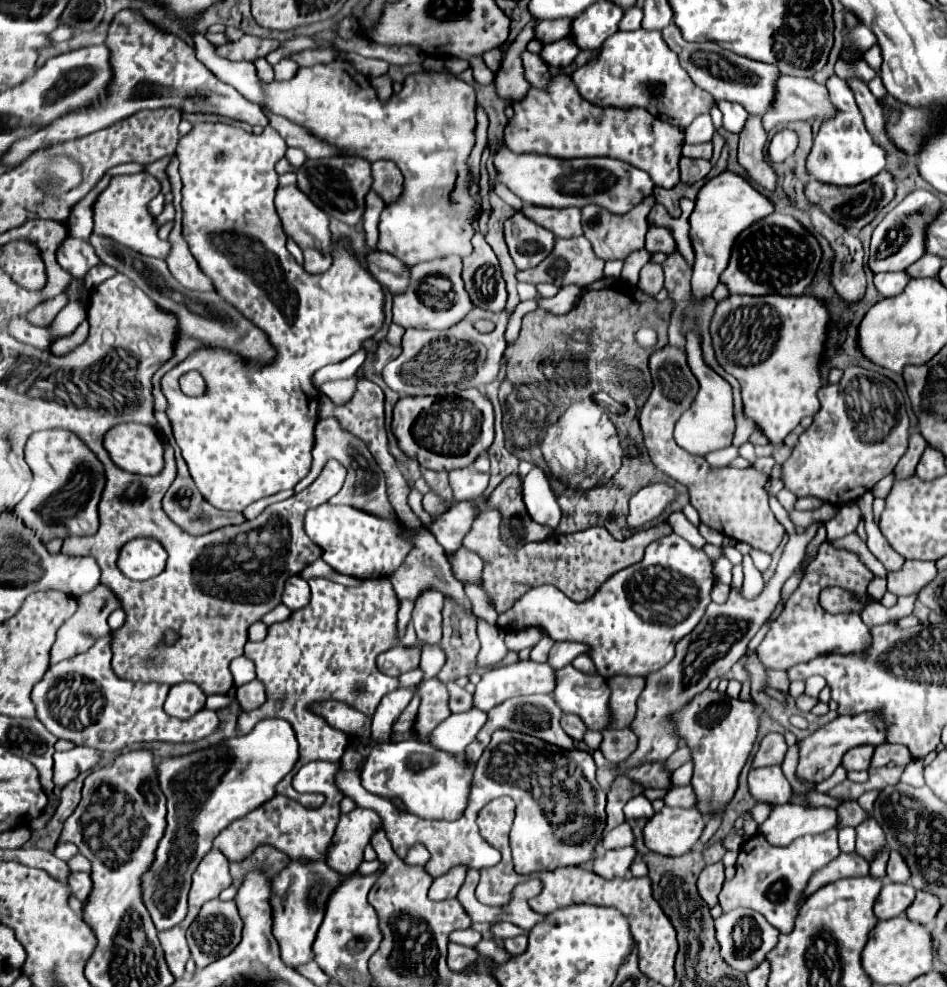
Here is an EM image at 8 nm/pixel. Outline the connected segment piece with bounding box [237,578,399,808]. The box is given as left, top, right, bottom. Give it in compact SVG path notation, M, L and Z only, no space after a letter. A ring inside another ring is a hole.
M369 578L369 580L363 580L357 588L347 588L347 586L341 586L341 584L328 579L310 579L308 583L311 589L311 604L307 604L303 610L295 612L293 618L269 626L269 634L267 634L265 642L247 642L245 656L255 664L257 678L265 684L267 700L265 700L265 704L254 710L242 711L238 716L237 729L239 734L249 734L255 728L255 724L265 720L265 718L287 720L297 734L299 762L275 786L275 794L299 800L305 808L319 808L325 802L325 796L323 794L299 794L299 792L295 792L291 788L291 776L294 776L299 768L307 762L313 762L313 760L335 762L335 760L339 760L343 756L347 744L351 742L351 736L347 736L341 730L331 728L319 714L311 712L309 704L323 702L323 700L337 700L337 702L345 702L345 704L353 706L355 710L363 712L365 716L371 718L375 714L375 708L379 706L379 700L387 692L393 692L399 688L397 678L385 676L375 666L377 654L381 654L385 648L389 648L389 644L395 646L399 642L399 630L397 630L399 600L397 600L397 594L395 594L395 590L387 578L379 578L379 580ZM361 684L367 686L367 700L361 700L361 696L357 692L357 686L361 686Z

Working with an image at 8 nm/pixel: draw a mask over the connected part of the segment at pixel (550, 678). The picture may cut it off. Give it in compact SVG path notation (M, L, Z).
M517 662L517 664L509 664L509 666L499 666L499 668L491 668L483 674L481 682L477 684L475 696L473 696L473 706L489 712L491 708L499 706L501 702L505 702L507 698L513 696L529 696L529 694L551 694L557 686L557 674L549 664L537 664L537 662Z

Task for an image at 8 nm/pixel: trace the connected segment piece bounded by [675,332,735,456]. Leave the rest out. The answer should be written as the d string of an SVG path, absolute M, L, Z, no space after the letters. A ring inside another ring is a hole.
M689 332L687 334L687 364L691 366L691 372L695 374L699 382L699 392L691 404L691 408L677 420L675 424L675 442L695 454L695 456L705 456L709 452L721 450L731 446L733 442L733 430L735 430L735 420L733 420L733 396L731 396L731 386L727 380L723 380L717 372L713 372L701 356L699 350L699 334Z

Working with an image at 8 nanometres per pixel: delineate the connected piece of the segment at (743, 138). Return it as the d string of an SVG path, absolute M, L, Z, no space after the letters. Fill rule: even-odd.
M751 118L747 120L747 130L739 134L739 164L747 170L751 180L755 180L759 186L763 186L769 192L775 192L777 176L767 164L765 158L765 142L767 142L767 132L761 126L761 118Z

